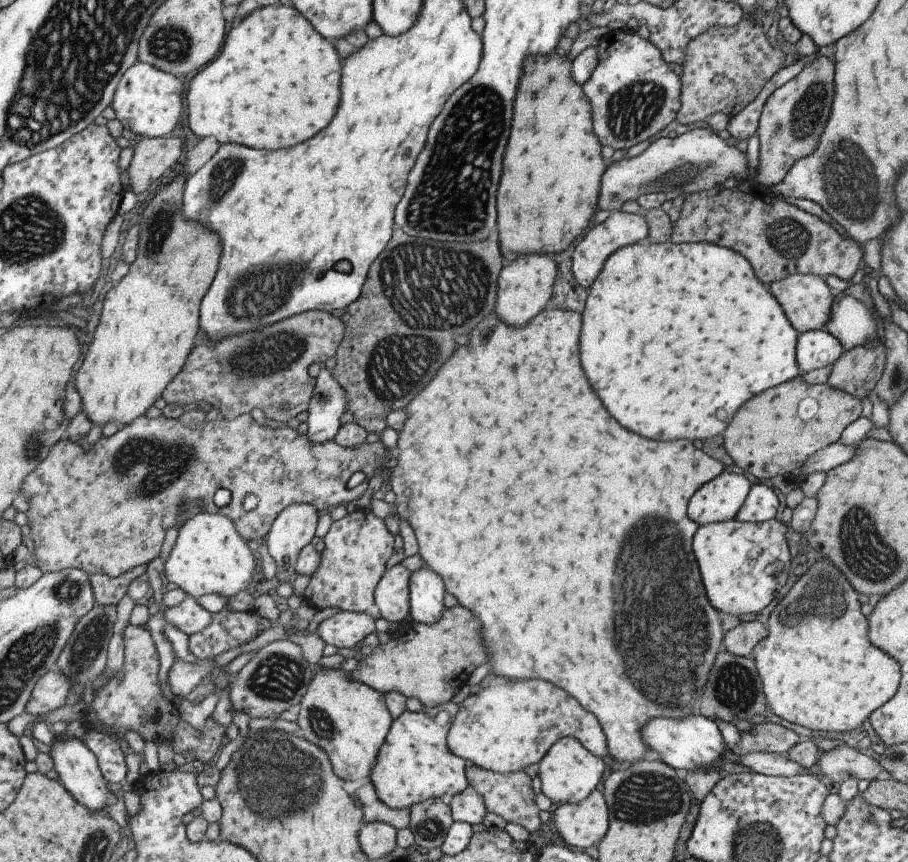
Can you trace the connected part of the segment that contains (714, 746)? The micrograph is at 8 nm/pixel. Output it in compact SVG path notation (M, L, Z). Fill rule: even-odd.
M699 713L679 718L657 717L647 720L640 730L640 738L646 747L657 754L659 761L676 771L690 771L699 767L717 767L721 770L719 766L725 760L721 758L721 754L729 749L716 724Z

